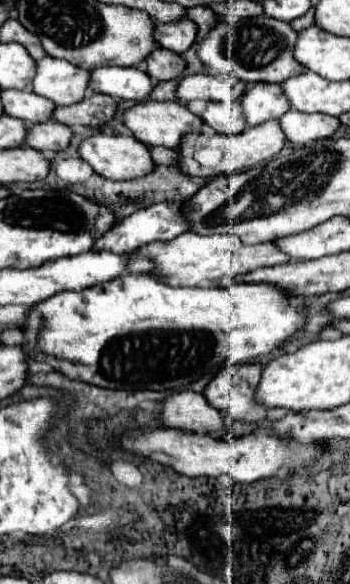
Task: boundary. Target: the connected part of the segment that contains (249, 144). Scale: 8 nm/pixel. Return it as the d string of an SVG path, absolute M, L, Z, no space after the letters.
M264 121L260 125L244 129L240 135L224 135L224 133L188 133L178 145L178 169L190 177L216 177L222 173L238 173L246 171L270 157L274 157L286 143L284 133L280 133L280 125L276 121Z

